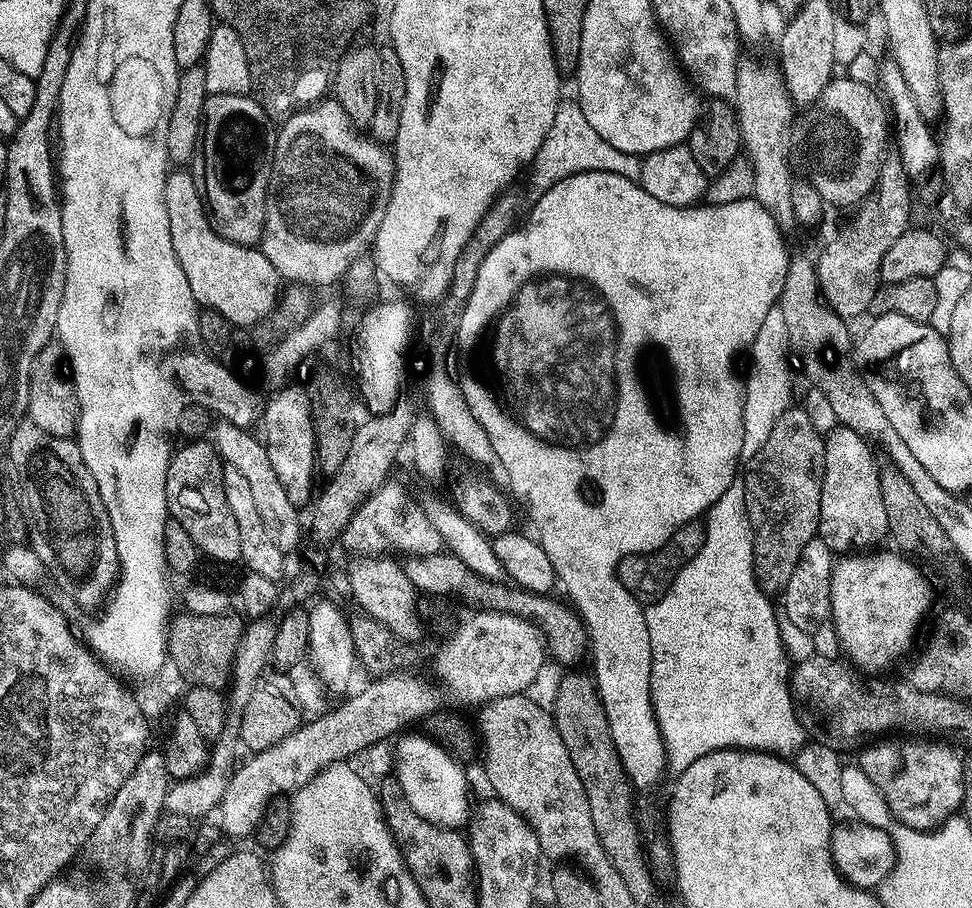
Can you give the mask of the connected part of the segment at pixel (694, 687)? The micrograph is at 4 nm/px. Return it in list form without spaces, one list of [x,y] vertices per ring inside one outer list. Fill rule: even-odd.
[[[737,478],[714,502],[714,506],[706,513],[705,523],[705,544],[690,558],[685,565],[682,565],[671,584],[664,589],[658,598],[653,599],[647,605],[644,617],[646,618],[646,630],[650,634],[650,654],[652,655],[652,665],[650,666],[650,695],[652,696],[652,710],[656,715],[656,726],[660,731],[660,738],[664,743],[664,755],[669,769],[673,768],[673,773],[679,774],[686,770],[698,758],[702,758],[711,752],[720,752],[723,748],[735,748],[737,750],[747,750],[750,752],[770,752],[773,756],[791,757],[798,749],[802,748],[806,742],[806,733],[797,719],[792,706],[792,695],[788,690],[786,681],[786,668],[784,672],[784,662],[786,663],[785,649],[779,638],[779,624],[776,622],[777,611],[772,610],[773,601],[764,595],[764,592],[756,585],[754,570],[752,569],[752,527],[750,518],[746,510],[746,498],[744,497],[744,481]]]

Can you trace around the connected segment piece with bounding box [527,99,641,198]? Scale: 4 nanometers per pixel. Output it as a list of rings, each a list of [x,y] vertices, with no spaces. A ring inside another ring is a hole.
[[[565,99],[558,106],[554,122],[550,125],[546,138],[542,138],[542,146],[538,146],[538,154],[531,162],[530,171],[527,173],[529,197],[538,197],[550,190],[550,186],[562,182],[562,178],[583,172],[605,172],[611,176],[639,181],[640,161],[639,155],[623,153],[617,147],[610,146],[610,143],[586,122],[579,103],[575,99]]]

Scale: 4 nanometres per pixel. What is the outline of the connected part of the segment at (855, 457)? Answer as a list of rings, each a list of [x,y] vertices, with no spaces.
[[[837,426],[832,432],[824,436],[824,477],[822,478],[822,502],[820,503],[820,526],[818,529],[818,539],[822,542],[826,542],[826,546],[830,546],[830,550],[833,554],[848,554],[853,550],[866,550],[870,544],[876,544],[880,539],[889,535],[888,524],[886,518],[885,507],[882,504],[881,487],[879,486],[879,472],[881,465],[876,462],[876,456],[872,453],[872,448],[869,441],[862,434],[858,434],[854,430],[845,428],[843,426]]]

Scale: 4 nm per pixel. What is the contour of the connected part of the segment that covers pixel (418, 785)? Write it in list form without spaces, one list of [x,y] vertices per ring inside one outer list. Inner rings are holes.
[[[427,734],[408,735],[401,735],[395,741],[397,744],[396,769],[394,769],[395,778],[402,786],[402,794],[406,794],[406,802],[410,802],[413,810],[432,824],[453,830],[463,829],[470,820],[465,769],[460,761],[433,737]]]

